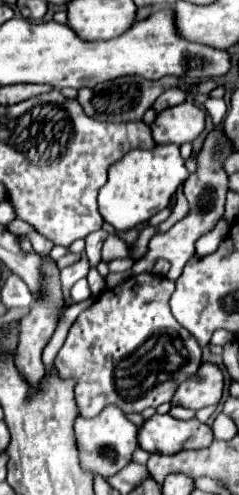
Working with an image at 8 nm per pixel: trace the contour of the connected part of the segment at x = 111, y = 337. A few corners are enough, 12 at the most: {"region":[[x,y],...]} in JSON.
{"region":[[130,276],[70,326],[54,364],[82,416],[172,402],[202,350],[174,282]]}

